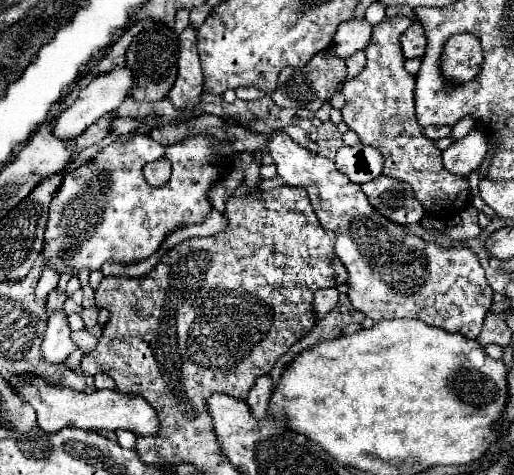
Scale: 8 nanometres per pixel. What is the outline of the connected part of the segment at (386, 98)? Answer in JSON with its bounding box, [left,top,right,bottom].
[341,16,469,220]

